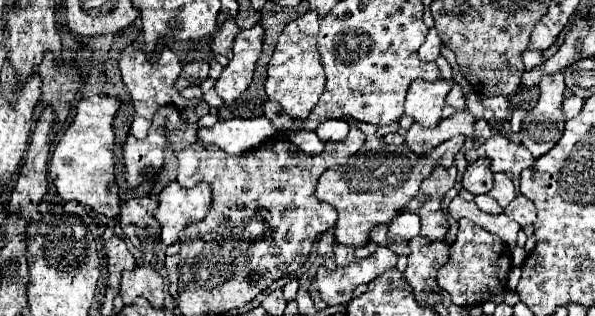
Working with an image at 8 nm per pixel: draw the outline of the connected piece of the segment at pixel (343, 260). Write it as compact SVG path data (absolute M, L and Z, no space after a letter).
M334 246L334 262L336 262L340 268L348 266L352 260L354 260L354 252L352 252L352 250L342 248L342 246Z

